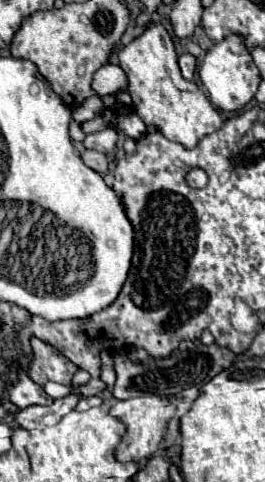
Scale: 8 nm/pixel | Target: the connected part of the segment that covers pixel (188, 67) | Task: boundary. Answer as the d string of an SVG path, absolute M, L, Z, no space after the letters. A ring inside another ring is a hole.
M183 53L183 55L179 57L179 67L181 67L183 77L185 77L187 81L191 81L191 79L193 79L193 73L195 73L195 57L189 55L189 53Z

